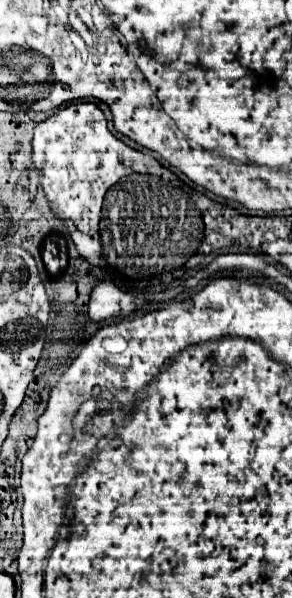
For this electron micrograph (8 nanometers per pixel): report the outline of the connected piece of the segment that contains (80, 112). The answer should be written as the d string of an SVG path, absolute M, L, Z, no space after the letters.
M72 103L34 127L32 163L52 213L62 219L78 253L102 267L104 256L98 233L104 191L130 173L160 175L162 165L136 149L130 149L108 131L108 121L96 103Z

